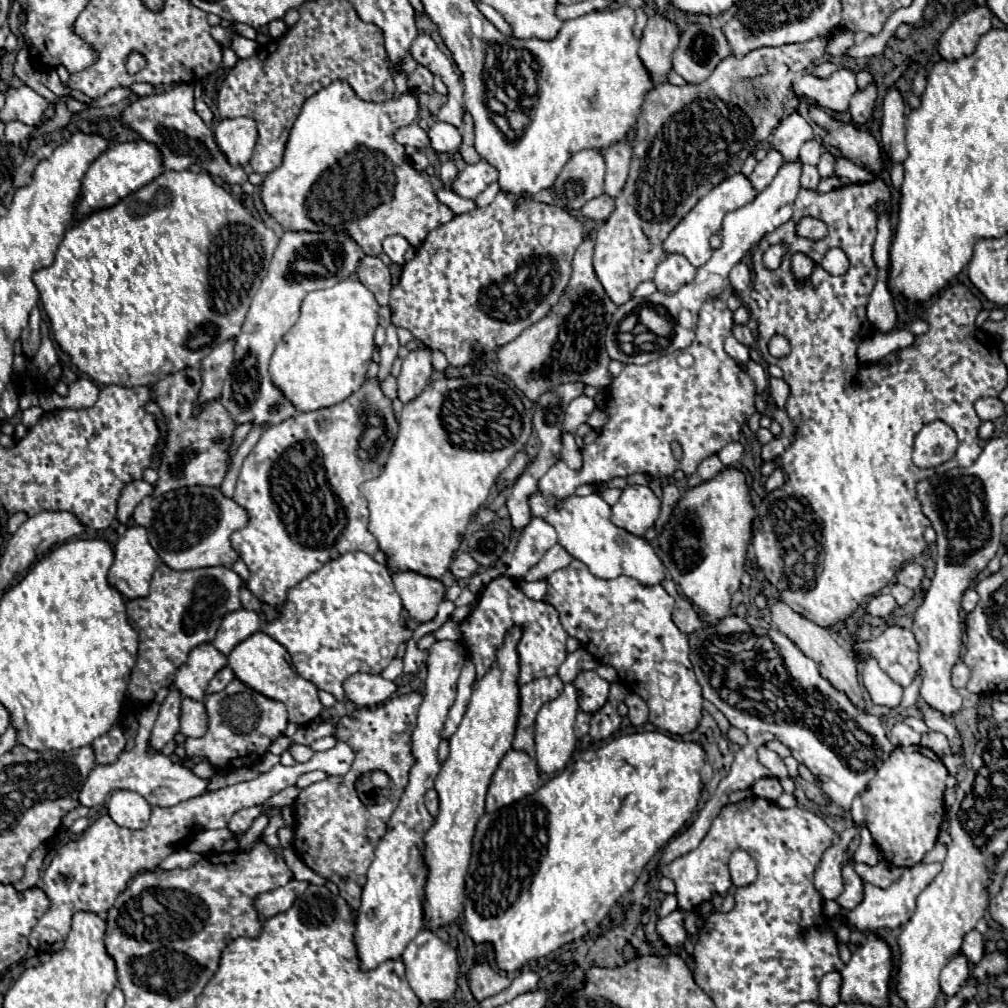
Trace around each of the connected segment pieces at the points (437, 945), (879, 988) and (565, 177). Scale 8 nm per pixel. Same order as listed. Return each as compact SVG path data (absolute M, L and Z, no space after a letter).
M427 927L421 929L419 935L407 945L401 957L407 967L407 981L415 991L415 995L421 999L421 1003L431 1003L431 1001L447 1003L455 995L457 973L459 973L457 951L449 943L445 943L435 931Z
M869 935L867 941L857 947L851 955L851 961L841 971L843 985L841 985L841 1001L843 1003L865 1003L871 1007L885 1007L889 1005L889 983L891 983L891 971L893 971L893 953L891 947L885 943L885 939L877 935Z
M585 149L575 153L559 173L553 193L565 209L579 211L589 199L603 195L605 161L601 151Z

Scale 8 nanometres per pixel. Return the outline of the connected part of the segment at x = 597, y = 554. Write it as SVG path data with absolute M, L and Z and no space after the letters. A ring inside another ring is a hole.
M535 493L529 497L529 507L533 517L543 517L557 529L559 543L575 559L583 561L595 577L615 579L619 575L627 575L631 579L637 579L645 587L659 585L661 581L667 579L665 565L657 557L651 543L643 537L637 537L613 525L611 507L597 493L591 493L587 497L569 497L561 505L561 509L555 509L555 501L551 497L543 497L541 493Z

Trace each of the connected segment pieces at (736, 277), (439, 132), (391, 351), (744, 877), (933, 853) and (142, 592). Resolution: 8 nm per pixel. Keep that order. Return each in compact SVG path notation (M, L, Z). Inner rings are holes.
M737 263L733 267L733 271L729 273L729 281L731 281L731 287L735 289L735 293L745 291L751 285L751 269L745 263Z
M437 121L431 129L429 129L429 139L431 139L431 147L437 153L445 153L445 151L457 151L461 145L461 133L455 125Z
M389 323L387 327L387 339L381 347L381 361L379 361L379 369L377 379L379 382L384 381L391 371L391 365L397 357L397 351L399 351L399 339L397 339L397 327L393 323Z
M735 851L729 859L729 871L731 871L731 881L735 887L749 885L757 879L757 867L755 861L749 853L745 851Z
M937 843L923 858L923 863L939 862L942 863L946 857L947 848L945 845Z
M127 527L119 543L115 545L115 563L109 569L109 583L125 599L145 597L149 595L151 575L157 565L159 555L149 545L145 527Z

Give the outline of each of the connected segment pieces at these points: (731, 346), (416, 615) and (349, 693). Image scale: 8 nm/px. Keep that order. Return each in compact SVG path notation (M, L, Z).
M729 335L729 337L725 339L725 351L727 351L739 365L743 365L743 363L749 359L749 351L747 351L747 347L741 345L733 335Z
M397 571L391 577L411 619L427 623L437 615L437 607L445 597L445 585L439 579L415 571Z
M355 673L345 679L343 683L345 697L355 705L379 705L389 699L389 695L397 689L393 681L383 679L381 675L369 675L369 673Z

